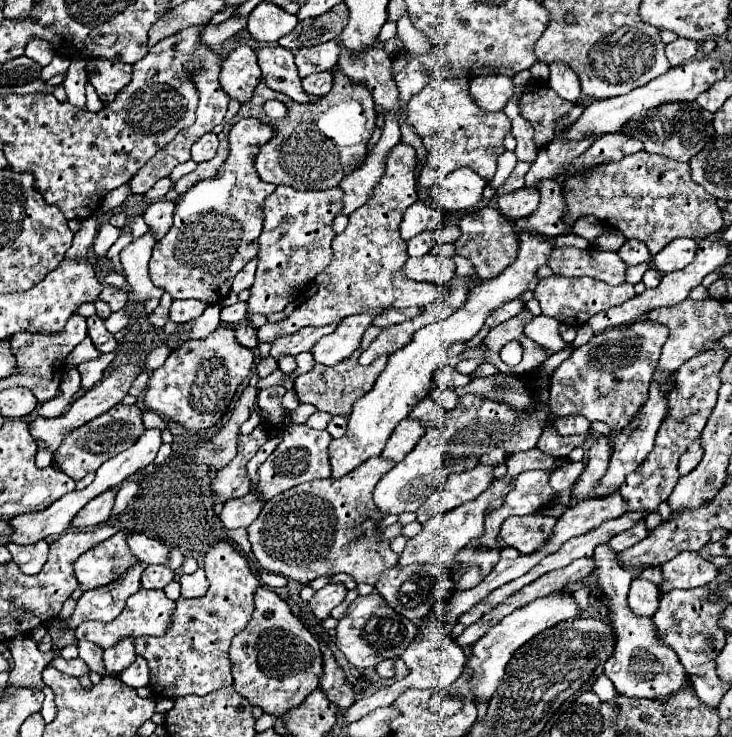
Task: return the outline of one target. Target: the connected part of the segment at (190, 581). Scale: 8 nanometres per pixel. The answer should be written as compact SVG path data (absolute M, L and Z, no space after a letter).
M199 568L195 574L183 574L179 584L181 584L183 598L203 598L209 588L209 582L205 578L203 568Z

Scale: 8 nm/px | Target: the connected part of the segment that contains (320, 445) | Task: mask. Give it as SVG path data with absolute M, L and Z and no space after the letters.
M305 424L287 426L283 430L281 444L259 466L259 486L255 486L255 490L259 492L261 500L269 500L303 482L311 482L317 478L329 478L331 476L331 466L329 466L329 456L327 456L329 442L331 442L331 436L327 430L313 430Z

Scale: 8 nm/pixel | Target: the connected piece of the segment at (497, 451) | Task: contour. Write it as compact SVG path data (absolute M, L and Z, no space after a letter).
M493 448L489 454L485 454L485 456L481 458L483 464L495 464L495 466L503 464L503 460L505 460L505 452L503 452L503 448Z

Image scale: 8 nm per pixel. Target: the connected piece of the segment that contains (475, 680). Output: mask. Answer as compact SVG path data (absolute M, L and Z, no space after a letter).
M563 588L561 592L553 592L551 596L543 596L543 598L529 602L521 610L515 610L513 614L503 618L495 628L491 628L481 640L477 640L477 644L473 644L473 656L467 662L473 672L471 686L475 692L475 702L479 702L479 700L489 702L489 698L493 696L493 692L497 690L497 686L505 674L505 666L507 666L509 658L513 656L513 652L517 648L521 648L525 642L529 642L539 632L543 632L563 620L577 618L577 616L579 616L579 606L577 606L575 598L571 596L571 592L567 588Z

